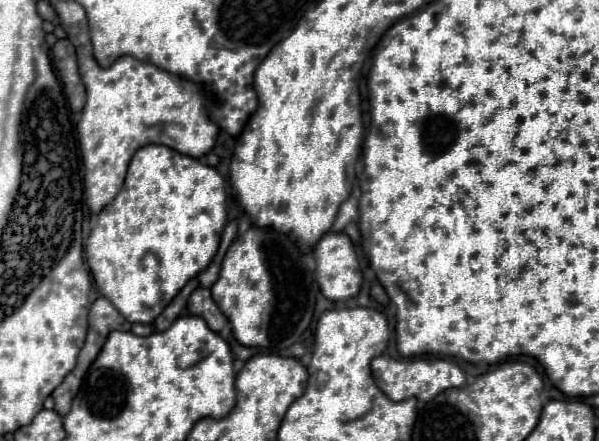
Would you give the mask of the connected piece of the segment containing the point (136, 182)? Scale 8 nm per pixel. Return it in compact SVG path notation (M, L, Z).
M149 144L135 152L117 198L101 210L84 252L97 290L117 306L129 322L151 324L175 294L213 260L227 224L226 181L219 171L169 146Z

